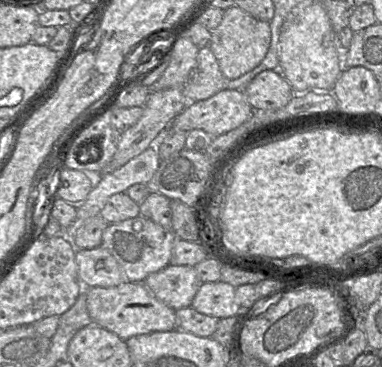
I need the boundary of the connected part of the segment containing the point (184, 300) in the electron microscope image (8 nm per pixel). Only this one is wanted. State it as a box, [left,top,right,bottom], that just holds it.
[144,264,200,310]

